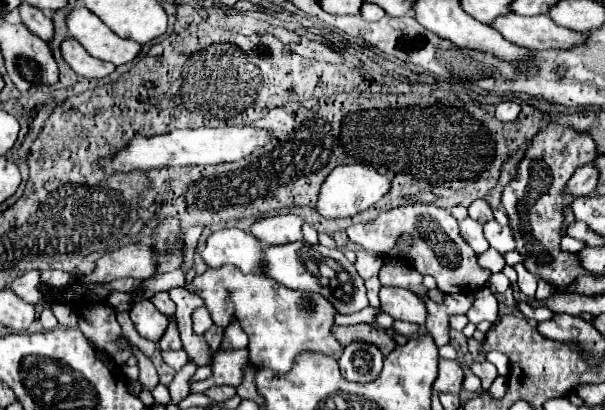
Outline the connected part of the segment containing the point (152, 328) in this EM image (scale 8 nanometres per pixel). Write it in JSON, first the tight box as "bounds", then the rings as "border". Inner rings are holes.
{"bounds":[130,300,168,342],"border":[[[150,300],[134,302],[132,310],[130,310],[130,318],[132,318],[136,330],[140,332],[140,336],[144,336],[146,340],[152,340],[152,342],[158,342],[160,336],[164,336],[164,332],[168,328],[168,318],[164,314],[160,314],[158,308]]]}

